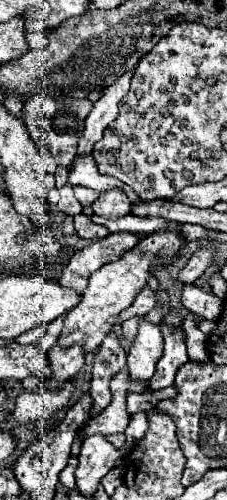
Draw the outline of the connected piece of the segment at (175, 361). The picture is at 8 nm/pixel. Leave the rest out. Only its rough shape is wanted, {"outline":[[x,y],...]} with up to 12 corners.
{"outline":[[169,311],[161,321],[163,355],[149,389],[173,385],[187,357],[183,319]]}

